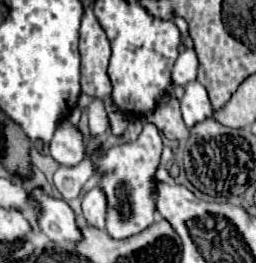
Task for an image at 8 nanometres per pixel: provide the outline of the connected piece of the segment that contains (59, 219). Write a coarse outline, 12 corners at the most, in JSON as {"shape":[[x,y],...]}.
{"shape":[[34,189],[48,239],[78,243],[82,231],[62,199]]}

